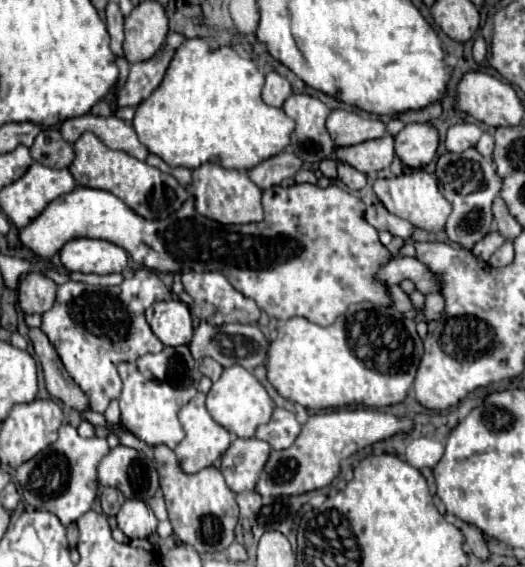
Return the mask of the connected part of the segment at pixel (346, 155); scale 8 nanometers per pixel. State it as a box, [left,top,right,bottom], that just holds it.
[336,134,394,174]

